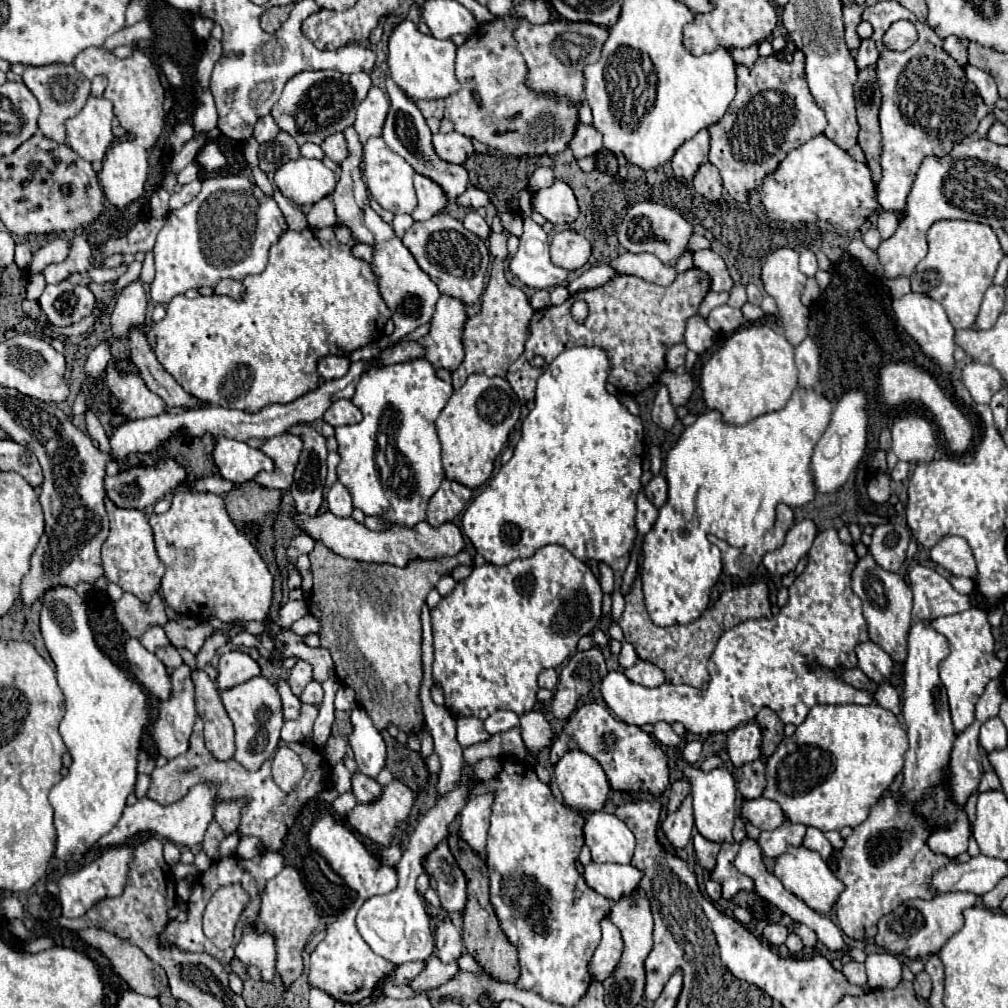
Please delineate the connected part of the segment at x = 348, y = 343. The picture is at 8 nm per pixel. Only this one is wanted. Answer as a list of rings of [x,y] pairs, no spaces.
[[[334,225],[334,227],[326,227],[326,229],[304,229],[300,233],[296,231],[286,231],[276,245],[270,247],[270,259],[268,265],[262,273],[258,275],[248,275],[242,283],[246,287],[246,295],[244,299],[238,303],[230,297],[224,295],[212,295],[212,297],[196,297],[196,299],[188,299],[186,295],[176,295],[168,307],[166,307],[166,317],[162,321],[152,321],[150,323],[150,331],[148,331],[148,341],[158,357],[158,361],[164,365],[164,369],[182,385],[184,391],[192,393],[194,397],[198,397],[204,403],[210,405],[218,405],[218,407],[226,407],[226,409],[240,409],[240,411],[248,411],[248,413],[256,413],[266,405],[272,403],[290,403],[310,391],[314,391],[314,387],[318,387],[318,373],[316,373],[316,363],[318,359],[326,357],[326,355],[350,355],[354,349],[364,347],[372,341],[376,341],[382,335],[382,329],[386,325],[386,321],[390,319],[390,311],[378,291],[376,285],[376,275],[370,269],[370,263],[364,263],[360,259],[356,259],[352,255],[352,247],[356,245],[356,241],[352,239],[350,231],[346,227]]]

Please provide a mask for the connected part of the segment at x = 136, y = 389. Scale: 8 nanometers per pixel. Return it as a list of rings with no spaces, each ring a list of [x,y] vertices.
[[[116,361],[108,363],[106,383],[110,393],[118,399],[116,413],[126,419],[146,419],[168,413],[168,405],[162,397],[154,395],[138,373],[126,373],[116,367]]]

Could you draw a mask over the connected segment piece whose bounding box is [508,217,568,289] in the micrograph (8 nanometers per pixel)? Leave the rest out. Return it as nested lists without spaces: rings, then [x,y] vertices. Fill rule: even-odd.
[[[530,217],[524,219],[520,247],[516,255],[508,257],[508,269],[532,289],[552,289],[568,277],[566,269],[550,261],[546,231]]]

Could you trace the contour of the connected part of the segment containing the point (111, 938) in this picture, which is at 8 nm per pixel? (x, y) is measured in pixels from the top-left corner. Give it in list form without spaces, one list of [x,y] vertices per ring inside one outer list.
[[[84,929],[78,933],[88,945],[92,947],[98,947],[108,959],[110,963],[114,965],[116,973],[140,995],[146,995],[146,997],[160,997],[166,989],[168,989],[168,979],[166,979],[166,973],[164,969],[154,963],[152,959],[146,957],[146,953],[138,947],[134,947],[130,941],[126,939],[118,939],[114,933],[108,933],[108,931],[102,931],[102,929]]]

